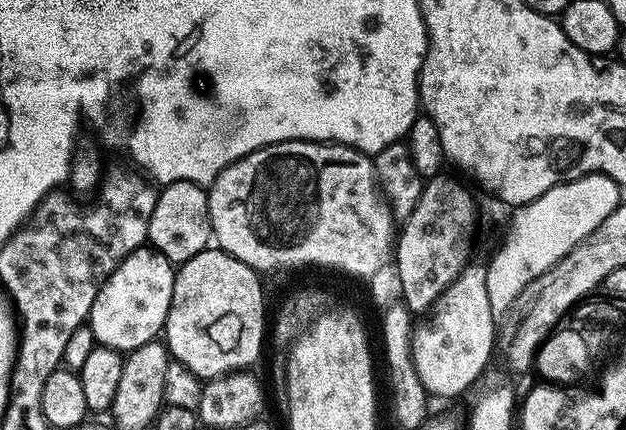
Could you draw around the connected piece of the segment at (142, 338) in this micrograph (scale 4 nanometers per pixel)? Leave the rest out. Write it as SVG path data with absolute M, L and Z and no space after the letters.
M150 246L137 248L128 258L124 258L122 265L102 283L102 288L96 294L96 302L92 302L88 325L95 341L103 348L111 348L119 354L129 354L140 346L159 339L166 327L172 302L175 271L175 265L170 263L170 259Z

